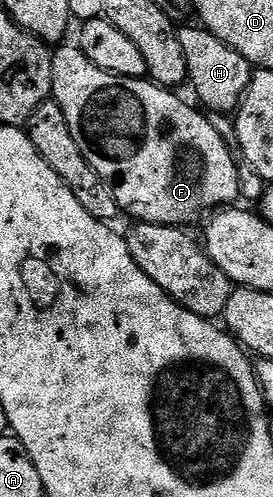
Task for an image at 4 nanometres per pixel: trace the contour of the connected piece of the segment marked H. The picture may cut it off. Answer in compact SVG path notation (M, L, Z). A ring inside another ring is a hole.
M195 28L179 30L182 52L186 55L188 81L190 86L192 85L193 91L196 92L197 99L195 98L195 100L205 110L212 113L235 114L236 110L240 108L240 102L244 99L244 92L252 82L254 66L242 55L238 55L238 51L234 51L229 45L222 43L222 39L218 39L207 29Z

